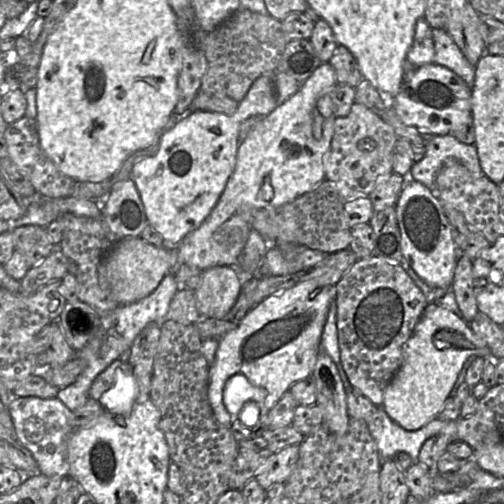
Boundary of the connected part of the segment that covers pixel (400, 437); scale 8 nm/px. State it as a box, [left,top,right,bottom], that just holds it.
[367,406,449,464]

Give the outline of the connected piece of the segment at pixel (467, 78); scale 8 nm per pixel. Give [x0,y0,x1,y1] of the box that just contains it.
[432,28,475,88]

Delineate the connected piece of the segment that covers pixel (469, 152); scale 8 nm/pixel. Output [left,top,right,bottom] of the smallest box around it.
[410,134,484,191]

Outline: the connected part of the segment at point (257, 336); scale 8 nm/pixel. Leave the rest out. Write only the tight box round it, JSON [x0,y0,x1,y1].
[208,279,336,428]

